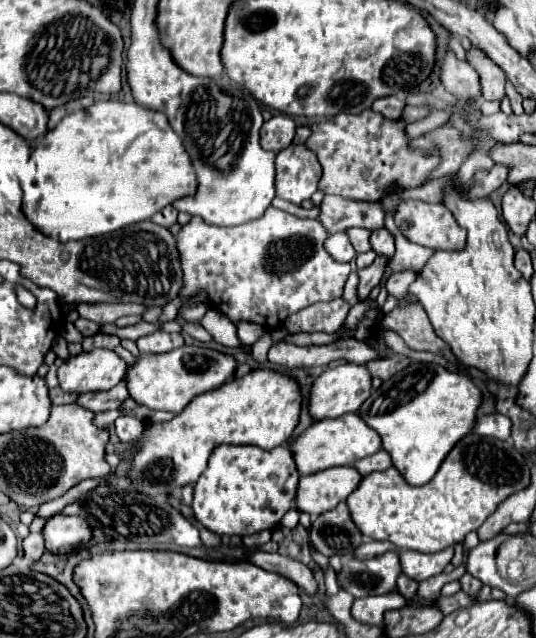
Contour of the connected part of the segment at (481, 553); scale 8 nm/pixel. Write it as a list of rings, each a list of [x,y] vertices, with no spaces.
[[[498,537],[490,539],[486,543],[478,543],[468,553],[466,573],[470,573],[472,577],[480,579],[484,585],[502,589],[508,597],[516,597],[518,595],[518,585],[512,585],[512,583],[508,583],[506,579],[502,579],[498,575],[498,569],[496,569],[496,563],[494,563],[494,555],[498,551],[498,543],[500,543]]]

